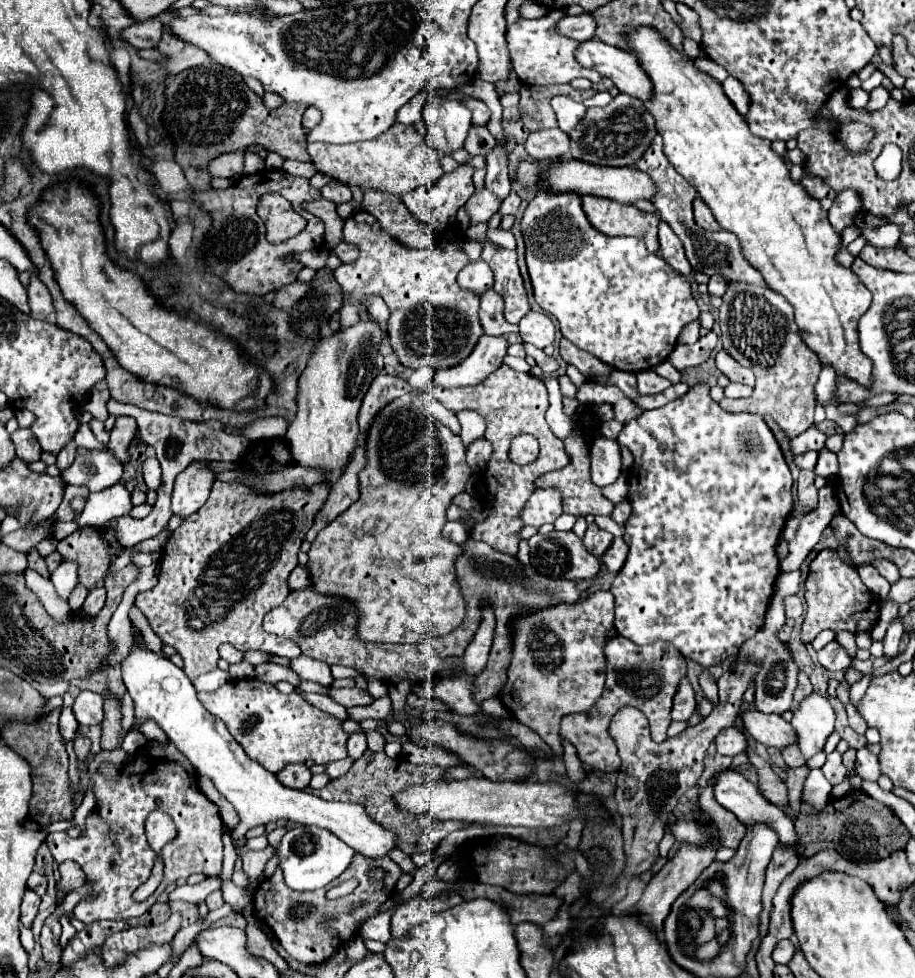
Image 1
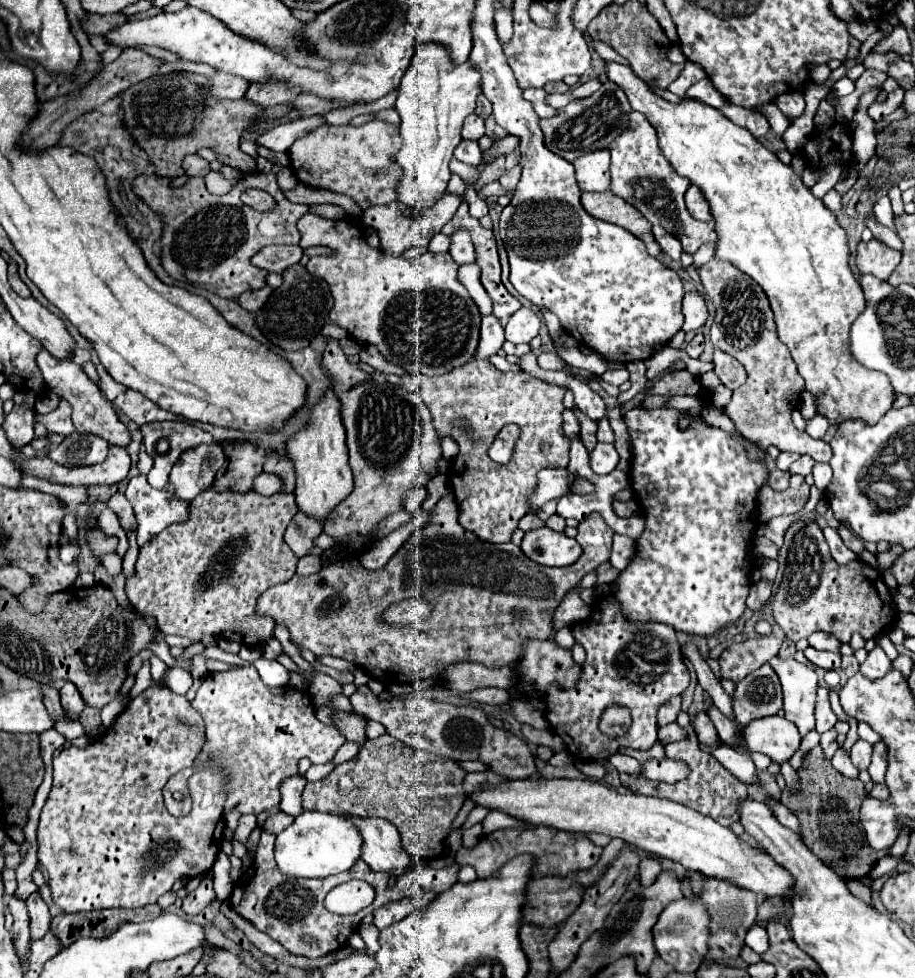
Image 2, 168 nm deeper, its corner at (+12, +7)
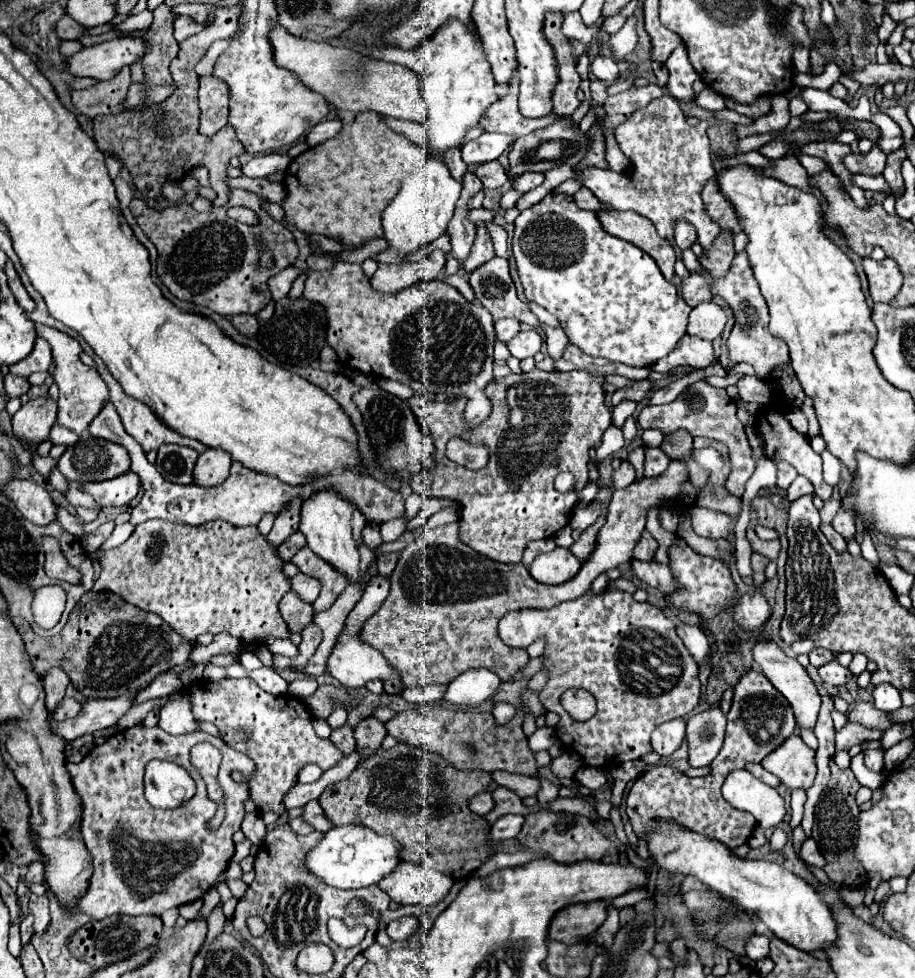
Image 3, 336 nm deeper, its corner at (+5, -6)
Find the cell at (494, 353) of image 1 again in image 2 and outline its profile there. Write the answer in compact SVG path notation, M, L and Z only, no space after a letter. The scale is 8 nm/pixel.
M494 315L482 317L480 341L478 341L478 351L474 353L474 359L490 359L502 349L502 343L504 343L504 329L500 321Z

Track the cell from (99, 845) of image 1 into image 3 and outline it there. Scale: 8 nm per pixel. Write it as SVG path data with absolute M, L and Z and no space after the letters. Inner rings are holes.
M143 724L121 730L109 736L101 746L95 746L79 764L67 764L73 778L75 792L83 800L81 834L85 846L93 856L95 872L89 880L89 890L81 898L77 910L89 914L93 920L103 920L113 914L153 914L161 916L169 908L189 904L203 898L217 876L233 858L233 834L241 828L245 816L243 800L249 798L249 788L231 778L233 770L241 770L249 780L255 772L253 760L229 748L221 738L205 732L171 736L159 726L145 728ZM209 742L221 750L223 762L219 768L219 784L225 790L227 818L217 832L207 830L207 822L215 816L217 806L207 800L205 782L193 768L189 752L195 744ZM147 760L169 760L185 768L197 782L197 798L205 796L203 806L197 808L197 798L177 810L157 810L143 794L143 774Z

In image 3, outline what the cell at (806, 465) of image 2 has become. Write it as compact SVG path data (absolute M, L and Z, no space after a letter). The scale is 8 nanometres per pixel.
M797 476L789 486L789 502L797 500L799 496L805 496L805 494L813 494L813 484L809 484L809 480L805 480L803 476Z

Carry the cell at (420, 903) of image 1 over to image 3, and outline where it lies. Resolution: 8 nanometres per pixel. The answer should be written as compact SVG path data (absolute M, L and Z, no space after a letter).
M405 916L387 924L387 934L391 940L405 940L417 932L417 918Z

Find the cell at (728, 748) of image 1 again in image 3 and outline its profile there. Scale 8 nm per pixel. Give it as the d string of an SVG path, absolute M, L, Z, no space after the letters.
M707 708L687 720L687 744L689 744L689 766L709 766L721 750L725 738L725 714L721 708Z

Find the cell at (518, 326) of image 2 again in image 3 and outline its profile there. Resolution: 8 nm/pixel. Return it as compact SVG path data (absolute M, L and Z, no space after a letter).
M521 330L513 340L509 340L507 348L519 360L535 356L541 350L541 336L535 330Z

